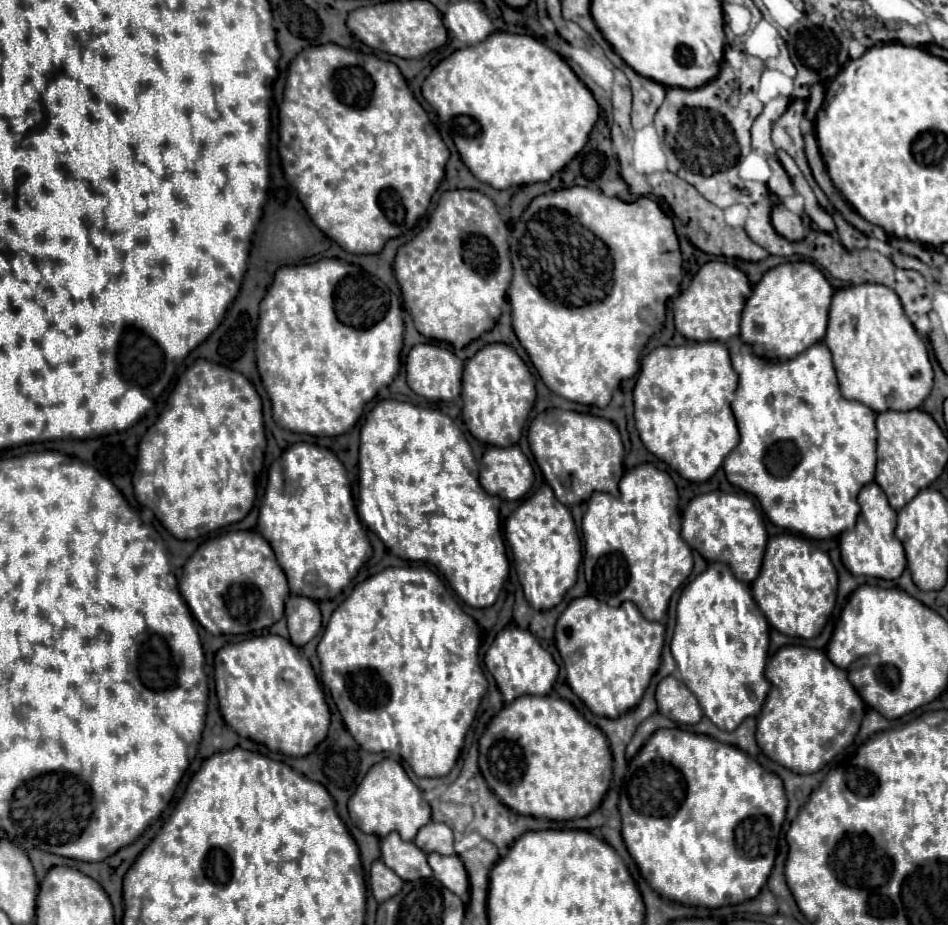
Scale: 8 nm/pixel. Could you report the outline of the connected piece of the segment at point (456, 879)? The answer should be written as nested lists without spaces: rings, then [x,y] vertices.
[[[438,852],[428,854],[428,864],[434,872],[434,878],[442,882],[450,892],[462,896],[468,890],[468,874],[464,870],[462,860],[452,854],[452,856],[442,856]]]

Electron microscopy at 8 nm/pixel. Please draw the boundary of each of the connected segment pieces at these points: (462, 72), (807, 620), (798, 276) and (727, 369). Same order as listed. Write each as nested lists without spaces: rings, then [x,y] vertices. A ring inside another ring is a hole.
[[[492,32],[476,46],[452,52],[428,74],[422,84],[422,96],[436,110],[470,172],[498,190],[550,180],[554,172],[562,170],[584,148],[598,120],[598,104],[592,92],[560,54],[530,36],[510,32]]]
[[[778,534],[768,542],[762,570],[750,584],[750,590],[772,628],[786,636],[814,638],[824,628],[836,604],[836,586],[838,574],[826,552],[814,548],[804,536]]]
[[[786,262],[770,268],[746,300],[740,328],[742,342],[750,344],[760,356],[774,360],[794,358],[824,338],[832,294],[830,282],[810,262]]]
[[[722,342],[654,348],[644,356],[634,386],[634,422],[646,450],[690,482],[708,480],[740,440],[730,410],[736,384],[738,376]]]

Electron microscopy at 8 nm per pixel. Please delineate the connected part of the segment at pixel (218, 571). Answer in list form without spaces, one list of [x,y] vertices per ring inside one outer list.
[[[236,530],[210,538],[186,562],[180,594],[194,618],[212,634],[250,634],[272,626],[284,616],[286,576],[268,540],[256,530]]]

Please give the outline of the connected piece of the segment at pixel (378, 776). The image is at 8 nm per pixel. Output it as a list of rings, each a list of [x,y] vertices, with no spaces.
[[[384,758],[368,770],[368,774],[348,800],[348,814],[354,826],[358,826],[364,834],[376,834],[380,838],[396,830],[402,840],[412,840],[418,828],[430,822],[430,806],[422,798],[420,788],[408,778],[402,764],[392,758]]]

